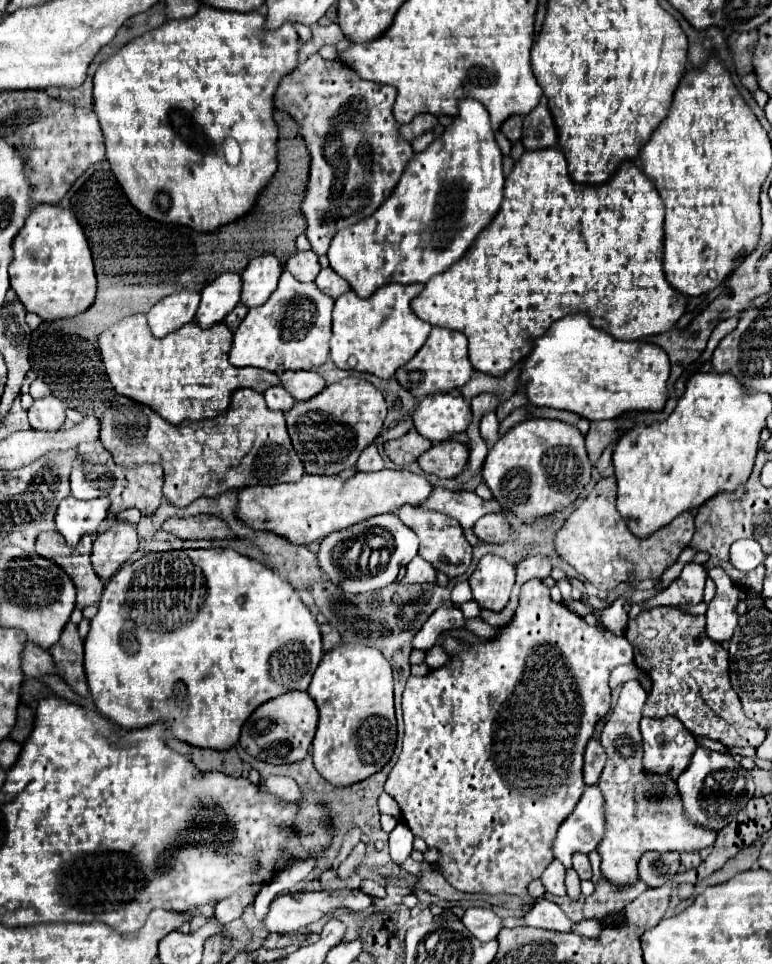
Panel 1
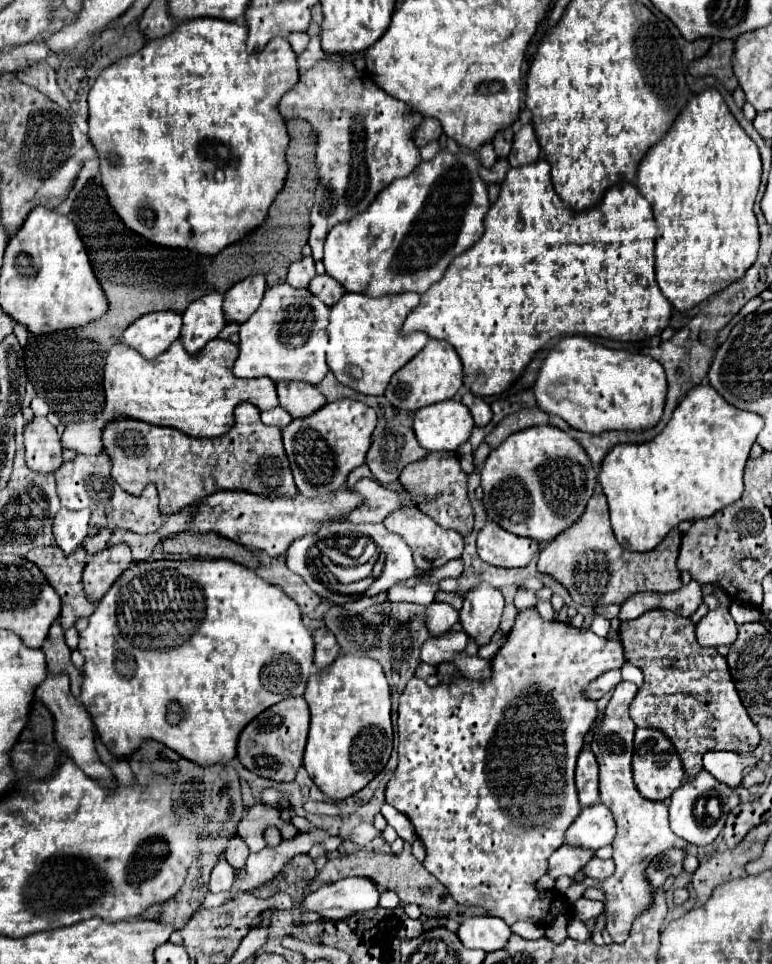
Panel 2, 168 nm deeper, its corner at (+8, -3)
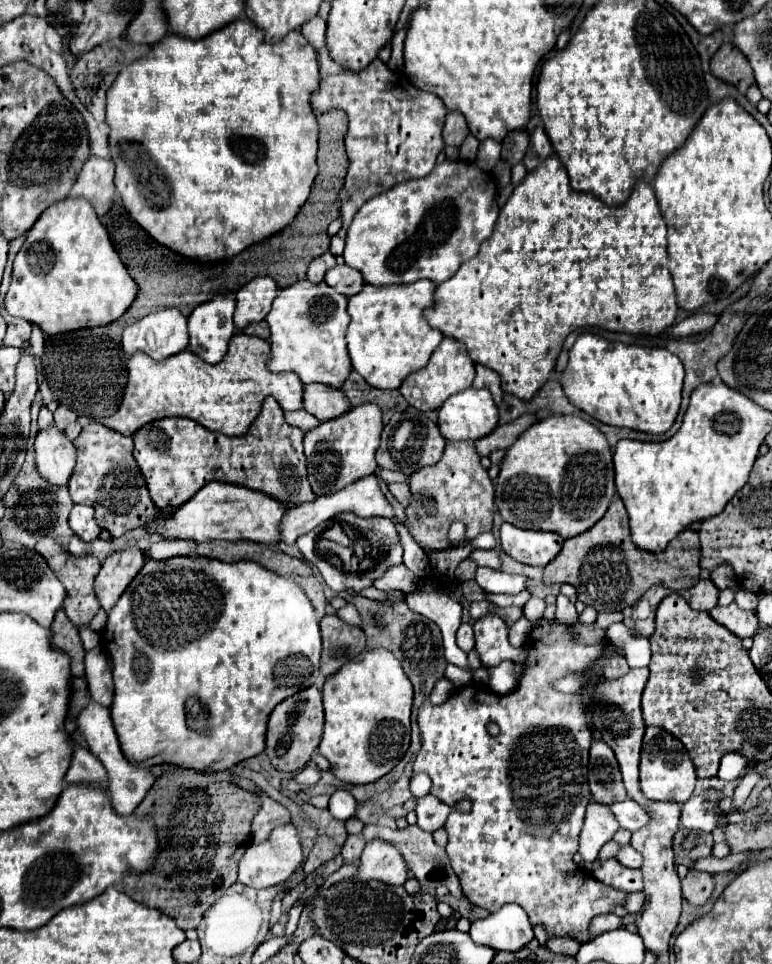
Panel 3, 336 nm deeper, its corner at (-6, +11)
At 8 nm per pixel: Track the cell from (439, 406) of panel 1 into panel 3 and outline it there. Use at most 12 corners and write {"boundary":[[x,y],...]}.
{"boundary":[[488,389],[460,391],[438,409],[448,441],[480,439],[498,425]]}

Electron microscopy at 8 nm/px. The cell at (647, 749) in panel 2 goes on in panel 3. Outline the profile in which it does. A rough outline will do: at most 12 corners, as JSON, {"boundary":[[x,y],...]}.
{"boundary":[[648,727],[642,793],[684,803],[696,771],[682,741]]}

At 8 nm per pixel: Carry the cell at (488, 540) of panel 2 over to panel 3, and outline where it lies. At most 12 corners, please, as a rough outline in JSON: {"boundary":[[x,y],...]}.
{"boundary":[[500,527],[502,551],[548,565],[562,549],[556,533]]}

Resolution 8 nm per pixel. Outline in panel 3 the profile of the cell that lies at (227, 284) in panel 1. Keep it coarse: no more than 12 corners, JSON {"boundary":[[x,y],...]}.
{"boundary":[[214,297],[188,317],[190,349],[218,363],[236,301]]}

